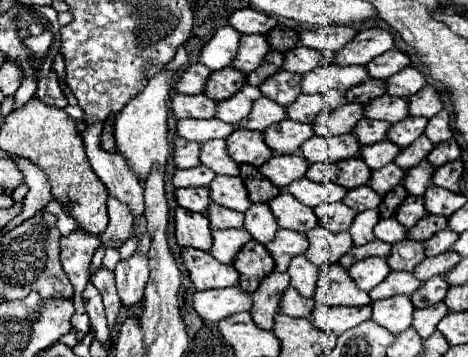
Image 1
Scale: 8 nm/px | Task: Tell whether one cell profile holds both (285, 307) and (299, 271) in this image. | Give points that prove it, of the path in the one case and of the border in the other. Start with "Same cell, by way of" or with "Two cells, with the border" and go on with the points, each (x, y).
Two cells, with the border (290, 286), (294, 287), (294, 289), (296, 289), (296, 291), (298, 291), (300, 295), (303, 295), (304, 297), (314, 298)

